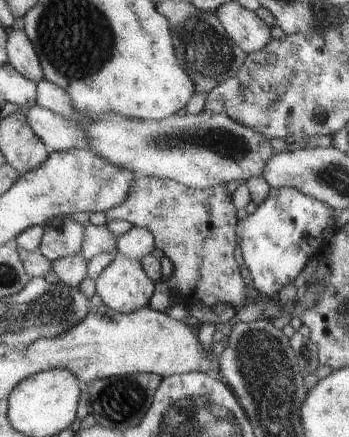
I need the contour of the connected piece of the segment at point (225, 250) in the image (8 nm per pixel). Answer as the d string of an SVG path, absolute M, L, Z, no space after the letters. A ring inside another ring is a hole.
M140 175L133 182L124 203L110 207L105 215L106 224L122 219L133 226L148 229L154 235L155 247L161 249L164 256L174 264L174 279L176 281L180 279L180 291L178 291L180 302L185 302L190 306L193 303L205 304L213 309L217 303L223 303L232 306L236 313L243 307L256 303L256 297L260 293L258 291L255 293L244 283L241 269L234 259L234 250L237 245L235 230L239 220L226 184L212 188L190 188L175 180Z

